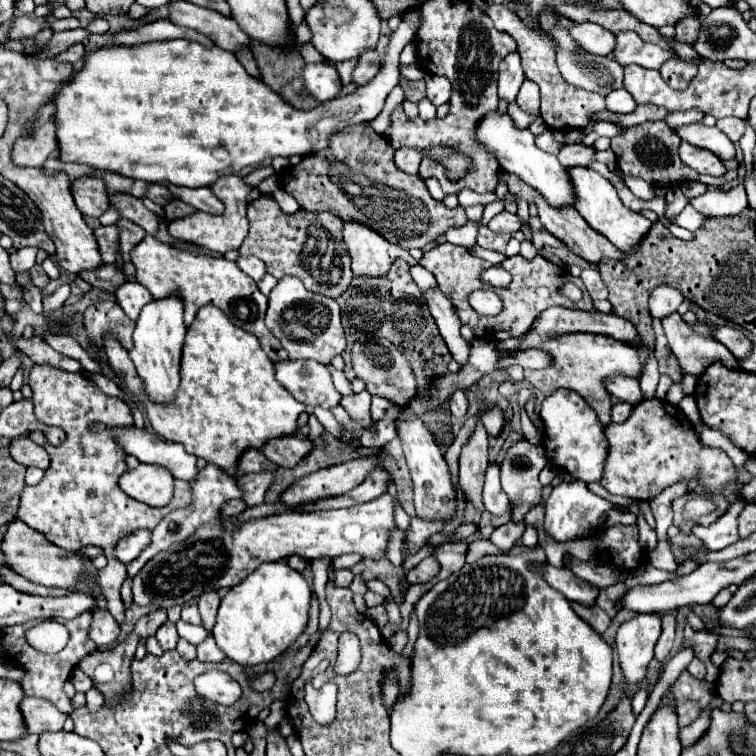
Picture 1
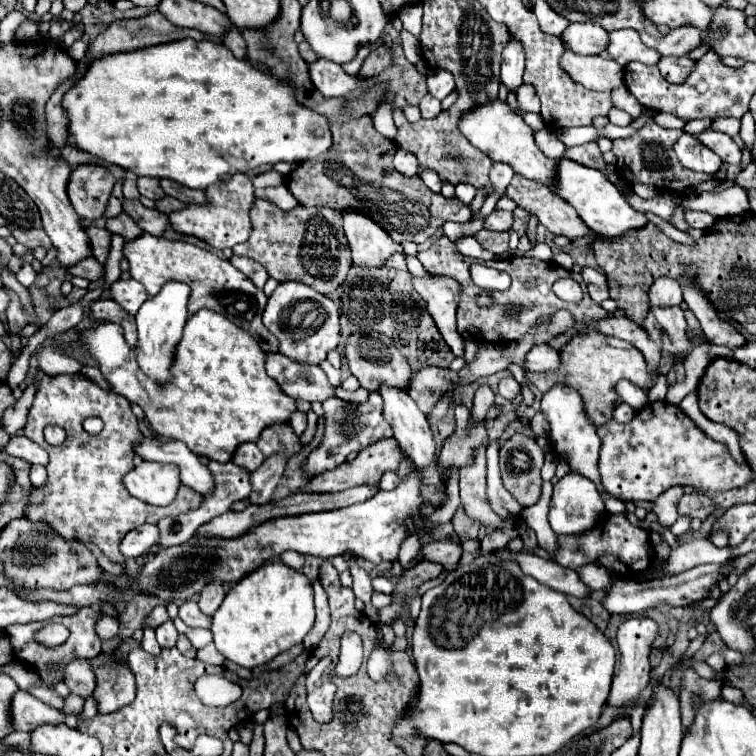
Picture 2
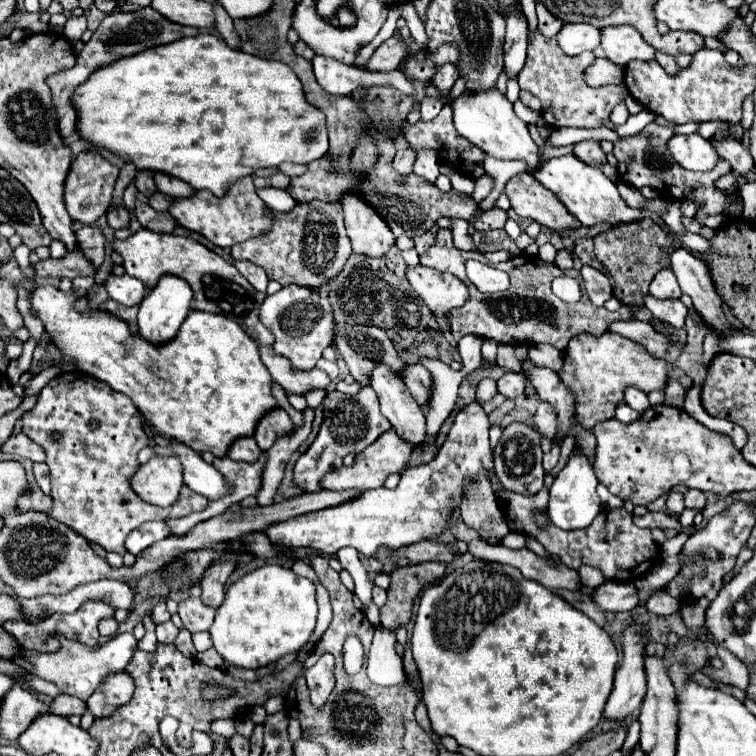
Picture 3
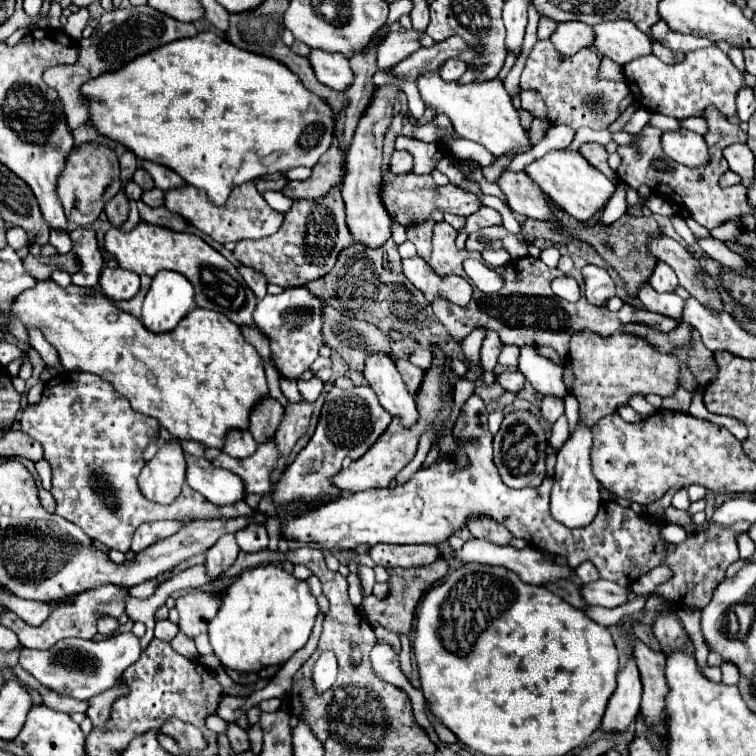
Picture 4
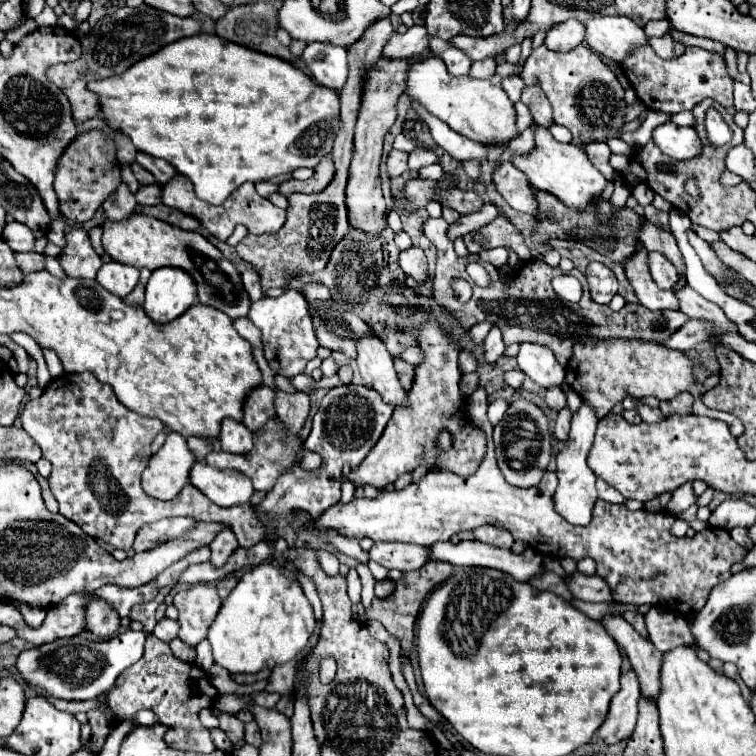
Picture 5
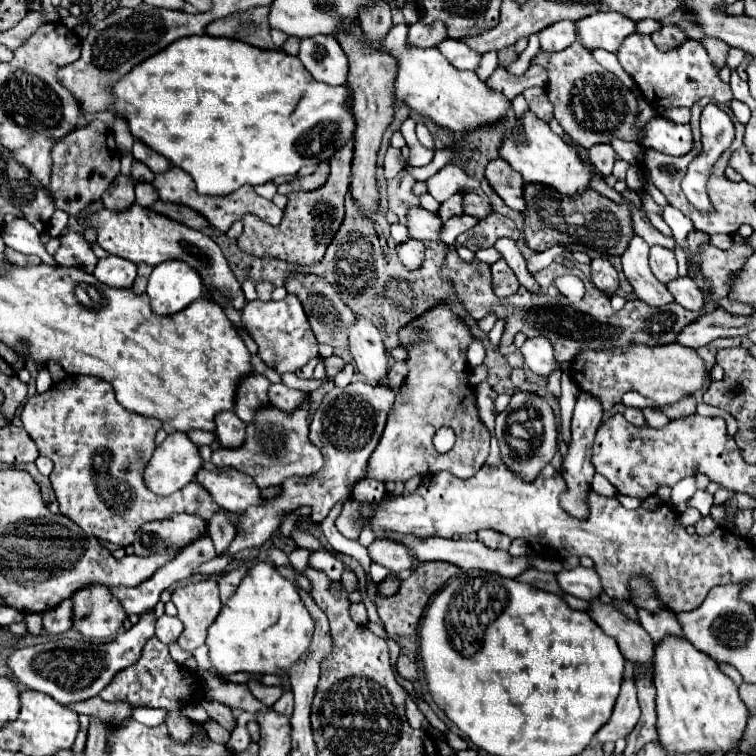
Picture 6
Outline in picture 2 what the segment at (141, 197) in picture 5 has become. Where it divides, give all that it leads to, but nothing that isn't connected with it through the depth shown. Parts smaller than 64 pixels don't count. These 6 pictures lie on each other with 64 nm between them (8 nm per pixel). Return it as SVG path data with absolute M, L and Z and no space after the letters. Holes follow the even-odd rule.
M164 196L164 198L160 198L160 202L156 202L156 210L164 212L164 214L170 214L170 212L180 210L180 208L184 208L184 204L172 196Z

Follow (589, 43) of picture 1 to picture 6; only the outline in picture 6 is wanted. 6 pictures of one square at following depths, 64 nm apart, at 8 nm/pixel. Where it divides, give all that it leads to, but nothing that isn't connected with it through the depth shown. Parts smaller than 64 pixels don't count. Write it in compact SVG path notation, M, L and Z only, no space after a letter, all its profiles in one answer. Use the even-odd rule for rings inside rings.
M556 22L556 26L548 26L548 30L540 30L538 40L540 40L540 50L560 52L576 40L576 26L574 22Z

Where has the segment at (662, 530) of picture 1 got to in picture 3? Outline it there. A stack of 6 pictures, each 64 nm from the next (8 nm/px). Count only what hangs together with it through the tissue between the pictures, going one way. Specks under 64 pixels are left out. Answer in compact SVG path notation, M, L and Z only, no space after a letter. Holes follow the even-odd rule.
M670 492L666 498L666 506L670 508L670 512L680 514L684 510L684 494L682 492Z

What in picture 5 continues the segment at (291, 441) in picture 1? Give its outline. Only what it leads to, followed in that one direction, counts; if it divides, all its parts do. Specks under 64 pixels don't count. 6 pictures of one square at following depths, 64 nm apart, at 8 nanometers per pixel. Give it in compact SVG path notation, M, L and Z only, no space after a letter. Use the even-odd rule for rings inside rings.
M260 384L256 386L248 396L246 396L246 402L244 402L244 426L248 426L250 430L256 430L260 426L264 426L264 422L274 414L274 390Z

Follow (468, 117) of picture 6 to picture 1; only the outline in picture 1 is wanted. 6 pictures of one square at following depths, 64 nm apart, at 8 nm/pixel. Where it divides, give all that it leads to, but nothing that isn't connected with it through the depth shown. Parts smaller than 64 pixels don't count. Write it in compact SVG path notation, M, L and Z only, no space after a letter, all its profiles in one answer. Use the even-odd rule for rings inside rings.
M500 110L488 112L486 118L480 118L474 130L476 142L480 142L488 152L496 154L500 166L506 172L512 172L520 176L524 182L528 182L532 188L536 188L552 206L572 206L574 204L574 190L570 186L568 174L564 166L558 162L556 156L542 152L532 138L532 132L528 128L516 128L514 120L508 112L500 114Z

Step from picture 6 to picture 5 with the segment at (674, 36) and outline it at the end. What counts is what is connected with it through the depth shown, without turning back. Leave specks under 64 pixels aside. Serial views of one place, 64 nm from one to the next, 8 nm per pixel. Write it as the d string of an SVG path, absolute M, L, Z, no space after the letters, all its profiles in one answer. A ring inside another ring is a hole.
M666 32L664 36L654 36L648 40L650 46L654 48L654 52L660 56L660 58L674 58L674 56L680 56L684 52L684 44L674 40L670 36L670 32Z

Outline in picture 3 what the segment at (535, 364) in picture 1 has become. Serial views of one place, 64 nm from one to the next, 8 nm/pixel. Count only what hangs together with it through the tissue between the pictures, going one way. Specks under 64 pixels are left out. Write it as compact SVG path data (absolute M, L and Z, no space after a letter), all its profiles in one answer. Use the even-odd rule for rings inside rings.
M548 344L530 346L530 356L536 358L536 364L540 366L548 366L556 372L562 368L562 352L556 350L554 346L548 346Z

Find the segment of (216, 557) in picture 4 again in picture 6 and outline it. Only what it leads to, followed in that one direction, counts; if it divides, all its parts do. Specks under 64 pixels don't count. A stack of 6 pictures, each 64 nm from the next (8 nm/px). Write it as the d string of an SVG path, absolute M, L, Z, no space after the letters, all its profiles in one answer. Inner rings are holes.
M218 510L214 516L212 516L212 522L208 522L208 530L210 530L210 538L214 540L214 546L216 546L216 552L222 554L230 542L234 540L234 534L236 534L236 528L232 526L230 518L228 518L228 512L226 510Z

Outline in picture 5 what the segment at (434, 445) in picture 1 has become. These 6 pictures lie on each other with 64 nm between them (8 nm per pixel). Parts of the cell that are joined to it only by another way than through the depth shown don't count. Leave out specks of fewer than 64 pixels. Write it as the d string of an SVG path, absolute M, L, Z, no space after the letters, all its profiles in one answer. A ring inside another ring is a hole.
M364 334L356 338L356 364L366 386L378 390L384 402L392 406L408 404L406 390L400 386L384 342L376 334Z

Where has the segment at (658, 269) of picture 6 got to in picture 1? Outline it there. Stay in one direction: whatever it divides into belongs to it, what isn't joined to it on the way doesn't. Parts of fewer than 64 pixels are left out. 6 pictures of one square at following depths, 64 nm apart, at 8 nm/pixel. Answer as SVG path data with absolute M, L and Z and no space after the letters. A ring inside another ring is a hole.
M656 286L656 290L652 290L650 294L650 314L660 320L676 312L676 308L682 302L684 302L684 296L674 286Z

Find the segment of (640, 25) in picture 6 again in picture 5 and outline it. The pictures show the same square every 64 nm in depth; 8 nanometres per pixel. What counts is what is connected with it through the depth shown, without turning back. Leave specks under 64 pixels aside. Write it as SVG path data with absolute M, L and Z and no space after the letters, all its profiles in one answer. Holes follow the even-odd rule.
M650 20L642 28L644 28L646 36L652 38L652 36L662 36L664 32L668 32L670 30L670 24L668 24L668 20Z

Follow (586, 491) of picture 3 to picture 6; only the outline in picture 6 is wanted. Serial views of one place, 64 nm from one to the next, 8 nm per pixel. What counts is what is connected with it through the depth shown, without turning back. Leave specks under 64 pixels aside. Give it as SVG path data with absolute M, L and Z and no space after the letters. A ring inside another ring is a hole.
M580 392L578 400L576 400L576 408L574 408L574 416L572 416L572 442L568 446L568 454L562 460L562 476L568 484L568 490L562 494L560 504L562 508L576 518L586 518L588 510L584 506L584 494L592 488L592 476L594 476L594 466L590 462L592 458L592 442L594 442L594 434L602 422L602 412L604 408L600 406L598 398L592 398L592 394L584 394Z

